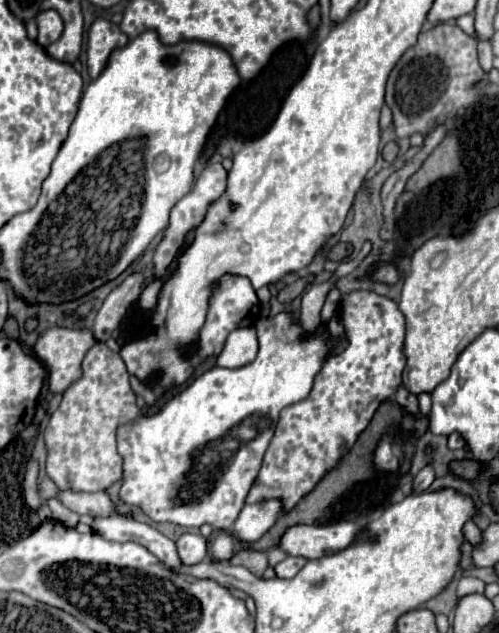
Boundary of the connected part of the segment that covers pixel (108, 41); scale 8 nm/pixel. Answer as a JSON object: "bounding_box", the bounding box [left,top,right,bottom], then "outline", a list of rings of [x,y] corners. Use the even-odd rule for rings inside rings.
{"bounding_box":[87,19,129,79],"outline":[[[95,19],[87,33],[87,71],[91,79],[99,77],[99,71],[107,65],[107,59],[115,47],[125,47],[129,43],[129,37],[123,35],[123,31],[107,21],[107,19]]]}

